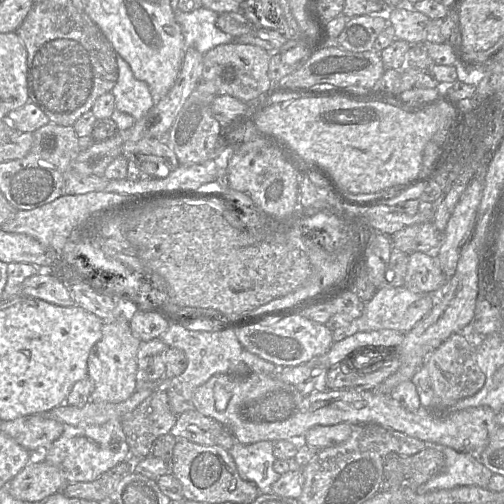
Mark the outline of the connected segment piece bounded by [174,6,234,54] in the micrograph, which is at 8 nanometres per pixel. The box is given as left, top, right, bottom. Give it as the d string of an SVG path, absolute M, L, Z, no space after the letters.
M201 6L191 12L176 11L175 19L179 24L187 47L194 47L201 54L222 44L229 44L234 38L216 26L219 16L213 10Z

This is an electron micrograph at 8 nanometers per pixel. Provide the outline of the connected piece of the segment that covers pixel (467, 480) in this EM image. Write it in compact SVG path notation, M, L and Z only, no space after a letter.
M426 443L426 447L441 451L445 456L446 465L442 472L418 487L416 493L424 494L460 486L487 487L493 474L479 461L476 455L436 443Z

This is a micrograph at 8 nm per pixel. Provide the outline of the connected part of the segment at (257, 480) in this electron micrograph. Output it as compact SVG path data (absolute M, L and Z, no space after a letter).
M236 441L229 452L243 480L254 482L259 494L272 493L272 484L280 477L273 467L276 461L273 442L260 441L245 445Z

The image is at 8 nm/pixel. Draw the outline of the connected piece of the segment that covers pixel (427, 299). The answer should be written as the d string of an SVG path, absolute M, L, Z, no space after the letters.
M406 286L377 289L375 295L365 303L362 315L346 328L335 332L335 340L351 336L357 332L393 329L406 333L410 331L433 307L435 295L414 292Z

